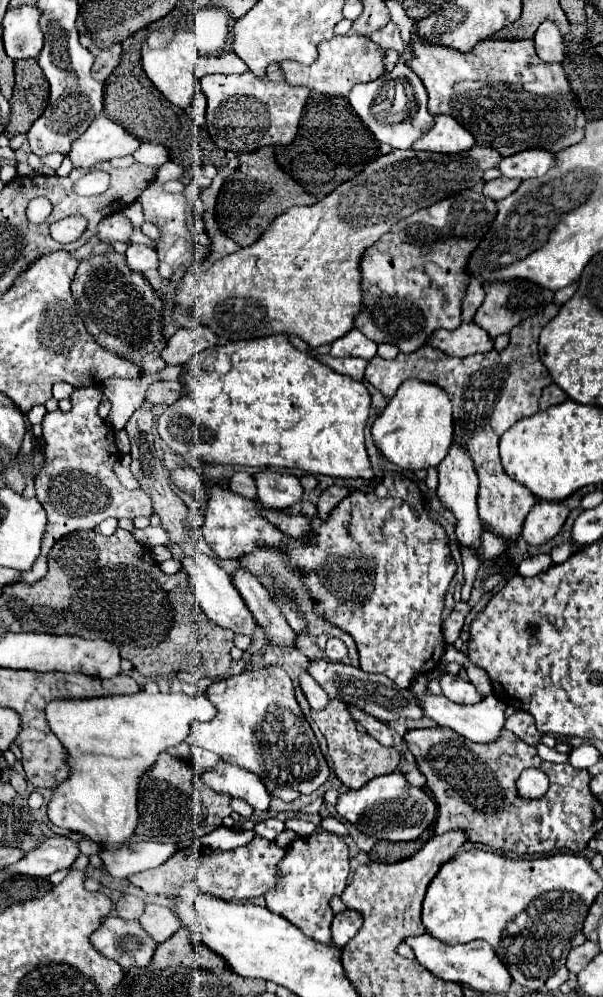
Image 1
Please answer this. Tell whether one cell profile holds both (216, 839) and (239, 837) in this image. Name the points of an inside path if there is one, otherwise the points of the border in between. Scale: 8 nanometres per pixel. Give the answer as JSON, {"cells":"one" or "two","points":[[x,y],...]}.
{"cells":"one","points":[[227,839]]}

